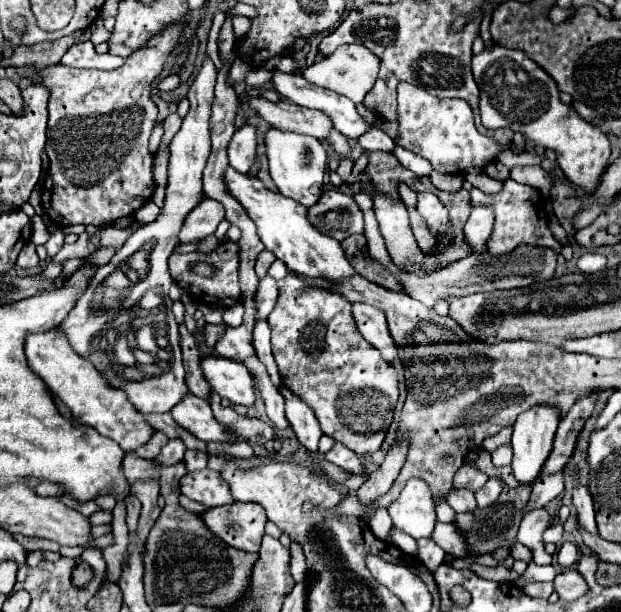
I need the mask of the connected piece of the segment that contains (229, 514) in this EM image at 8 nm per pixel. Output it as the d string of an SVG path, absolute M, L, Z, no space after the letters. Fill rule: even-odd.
M235 502L223 508L211 508L201 514L201 518L207 528L229 546L245 552L259 552L267 524L267 516L259 504Z

